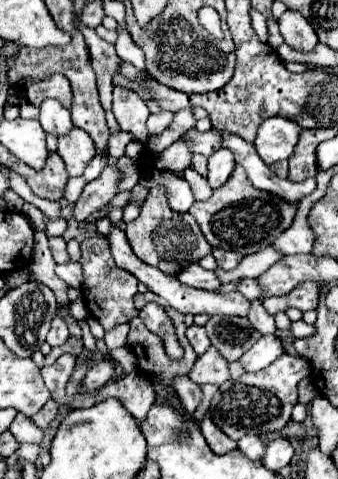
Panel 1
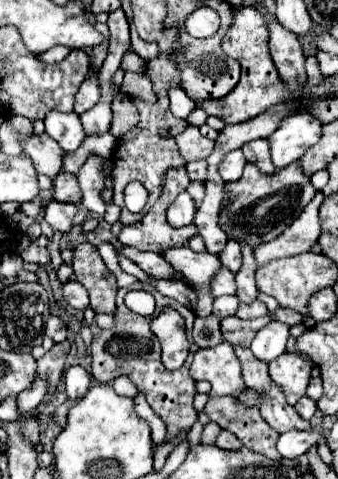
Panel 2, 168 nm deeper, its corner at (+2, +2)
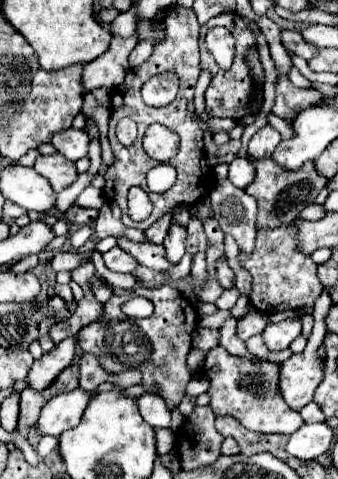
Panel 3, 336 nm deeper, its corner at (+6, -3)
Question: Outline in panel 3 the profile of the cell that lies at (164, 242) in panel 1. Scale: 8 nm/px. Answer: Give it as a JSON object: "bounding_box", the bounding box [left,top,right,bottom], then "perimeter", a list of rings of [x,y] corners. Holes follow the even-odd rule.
{"bounding_box":[146,212,172,244],"perimeter":[[[168,212],[168,214],[164,214],[162,218],[158,218],[158,220],[146,230],[148,242],[152,242],[152,244],[162,244],[162,240],[164,240],[166,234],[168,234],[168,228],[170,228],[170,218],[172,218],[172,214]]]}

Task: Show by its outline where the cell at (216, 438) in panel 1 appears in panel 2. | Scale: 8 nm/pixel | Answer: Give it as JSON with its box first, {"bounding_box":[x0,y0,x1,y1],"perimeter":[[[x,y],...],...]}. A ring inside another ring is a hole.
{"bounding_box":[216,431,242,451],"perimeter":[[[220,431],[218,439],[216,439],[216,447],[220,449],[228,449],[228,451],[238,451],[242,447],[242,443],[236,439],[236,435],[232,435],[230,431]]]}

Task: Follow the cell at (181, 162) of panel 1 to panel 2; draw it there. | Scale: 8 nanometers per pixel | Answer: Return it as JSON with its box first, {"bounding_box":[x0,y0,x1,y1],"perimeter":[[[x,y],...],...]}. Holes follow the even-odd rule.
{"bounding_box":[176,125,214,163],"perimeter":[[[194,125],[186,127],[176,137],[176,143],[178,143],[178,151],[180,151],[180,155],[184,157],[186,163],[198,161],[198,159],[206,159],[212,153],[212,149],[214,149],[214,141],[202,137],[198,127],[194,127]]]}

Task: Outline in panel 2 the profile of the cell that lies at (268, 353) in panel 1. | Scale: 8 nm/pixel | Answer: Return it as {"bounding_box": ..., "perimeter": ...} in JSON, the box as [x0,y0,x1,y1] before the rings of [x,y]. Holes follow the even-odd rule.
{"bounding_box":[252,321,290,361],"perimeter":[[[272,321],[270,325],[266,325],[264,329],[260,329],[260,333],[254,337],[252,341],[252,353],[254,357],[258,357],[260,361],[274,361],[278,355],[282,355],[286,351],[286,341],[290,337],[288,333],[288,325],[280,323],[280,321]]]}

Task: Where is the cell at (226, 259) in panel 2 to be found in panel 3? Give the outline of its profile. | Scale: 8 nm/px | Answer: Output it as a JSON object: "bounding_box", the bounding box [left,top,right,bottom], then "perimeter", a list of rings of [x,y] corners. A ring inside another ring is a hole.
{"bounding_box":[216,258,236,290],"perimeter":[[[220,258],[220,260],[218,260],[216,276],[218,276],[218,282],[220,282],[220,286],[222,286],[224,290],[234,288],[234,280],[236,280],[236,276],[234,276],[232,268],[226,264],[226,258]]]}

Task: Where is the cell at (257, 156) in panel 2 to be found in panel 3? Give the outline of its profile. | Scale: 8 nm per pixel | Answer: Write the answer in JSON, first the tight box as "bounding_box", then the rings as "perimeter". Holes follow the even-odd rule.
{"bounding_box":[248,124,282,160],"perimeter":[[[268,124],[268,126],[260,128],[260,130],[252,136],[252,140],[250,140],[250,144],[248,144],[248,152],[250,152],[256,160],[260,160],[260,158],[270,158],[270,154],[274,152],[274,148],[278,146],[280,140],[282,140],[282,138],[280,138],[278,130],[274,130],[274,128]]]}

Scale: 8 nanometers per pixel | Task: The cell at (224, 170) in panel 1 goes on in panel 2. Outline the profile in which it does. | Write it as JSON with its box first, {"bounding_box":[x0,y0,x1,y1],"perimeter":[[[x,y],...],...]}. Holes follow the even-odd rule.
{"bounding_box":[218,149,246,181],"perimeter":[[[238,149],[238,151],[230,151],[230,153],[222,159],[218,173],[220,173],[220,177],[222,177],[224,181],[236,181],[236,179],[242,175],[244,165],[246,165],[246,159],[244,159],[242,151],[240,151],[240,149]]]}

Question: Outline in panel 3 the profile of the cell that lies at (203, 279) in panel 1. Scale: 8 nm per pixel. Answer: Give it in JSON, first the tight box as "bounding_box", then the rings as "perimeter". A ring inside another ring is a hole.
{"bounding_box":[102,246,138,272],"perimeter":[[[114,246],[106,254],[102,254],[102,258],[104,258],[106,268],[112,270],[112,272],[130,272],[130,270],[134,270],[138,266],[138,262],[134,258],[130,258],[130,254],[120,250],[118,246]]]}

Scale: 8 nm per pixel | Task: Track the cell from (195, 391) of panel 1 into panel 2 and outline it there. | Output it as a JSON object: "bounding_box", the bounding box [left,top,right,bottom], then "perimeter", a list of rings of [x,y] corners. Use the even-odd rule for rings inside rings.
{"bounding_box":[204,397,280,461],"perimeter":[[[208,397],[204,413],[222,429],[234,433],[240,439],[240,443],[250,451],[262,453],[274,461],[280,459],[276,451],[278,433],[274,433],[274,429],[266,425],[256,407],[242,407],[232,397]]]}

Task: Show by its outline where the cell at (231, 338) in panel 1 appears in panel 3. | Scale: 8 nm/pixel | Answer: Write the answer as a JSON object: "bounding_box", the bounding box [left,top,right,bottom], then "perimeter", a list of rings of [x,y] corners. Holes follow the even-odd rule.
{"bounding_box":[238,310,268,340],"perimeter":[[[252,310],[250,314],[246,314],[242,320],[238,320],[238,336],[242,340],[248,340],[254,334],[262,334],[262,330],[266,328],[268,318],[258,314],[256,310]]]}

